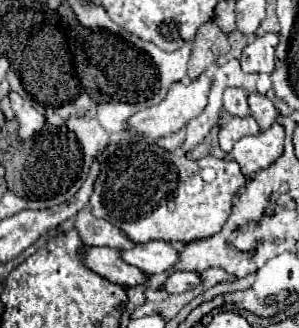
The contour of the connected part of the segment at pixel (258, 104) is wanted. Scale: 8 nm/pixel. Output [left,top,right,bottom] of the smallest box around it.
[248,94,278,130]

